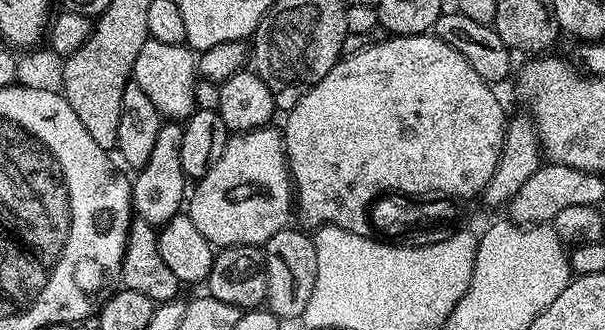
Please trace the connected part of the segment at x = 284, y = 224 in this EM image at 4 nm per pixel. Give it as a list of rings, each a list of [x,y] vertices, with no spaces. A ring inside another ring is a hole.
[[[264,127],[248,133],[236,133],[228,136],[227,149],[209,167],[209,171],[194,182],[185,205],[187,216],[193,219],[197,231],[209,239],[212,246],[229,245],[266,246],[277,231],[288,228],[290,217],[293,217],[293,182],[287,168],[287,155],[283,148],[283,134],[278,128]]]

